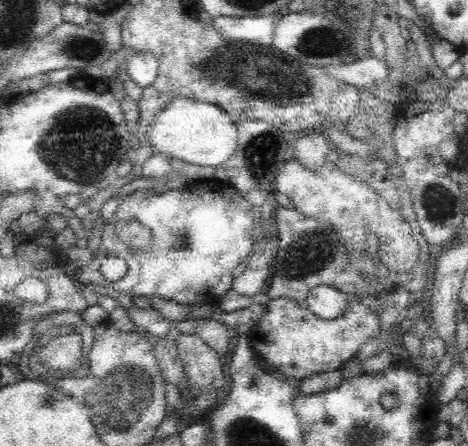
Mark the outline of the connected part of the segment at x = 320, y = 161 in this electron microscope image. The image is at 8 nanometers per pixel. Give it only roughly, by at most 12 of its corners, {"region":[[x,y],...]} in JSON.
{"region":[[309,132],[295,137],[293,156],[314,171],[326,162],[331,144]]}

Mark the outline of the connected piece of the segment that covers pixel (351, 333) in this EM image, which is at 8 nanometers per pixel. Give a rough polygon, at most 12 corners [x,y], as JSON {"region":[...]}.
{"region":[[359,298],[343,315],[267,302],[254,356],[294,383],[342,370],[380,332]]}

